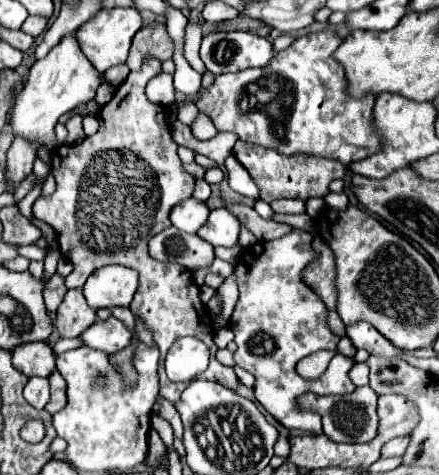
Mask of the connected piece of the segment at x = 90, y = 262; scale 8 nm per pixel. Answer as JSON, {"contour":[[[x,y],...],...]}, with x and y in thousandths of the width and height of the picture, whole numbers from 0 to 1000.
{"contour":[[[342,122],[328,126],[314,152],[292,156],[264,185],[260,206],[228,227],[228,274],[214,286],[191,291],[182,303],[141,303],[114,320],[128,404],[87,417],[73,451],[128,484],[137,531],[169,560],[164,577],[150,581],[150,606],[187,606],[214,568],[246,556],[296,560],[319,577],[319,606],[296,653],[346,699],[364,733],[364,834],[401,851],[426,808],[383,800],[374,749],[415,707],[446,707],[478,728],[478,775],[465,783],[465,796],[497,800],[524,821],[538,821],[547,804],[528,775],[492,758],[497,733],[483,716],[478,657],[456,636],[456,606],[437,577],[410,556],[360,552],[337,535],[337,505],[387,480],[387,442],[437,413],[446,383],[415,358],[401,324],[405,303],[392,295],[378,261],[378,227],[342,215],[328,198],[337,168],[364,156],[364,135],[364,126]]]}

